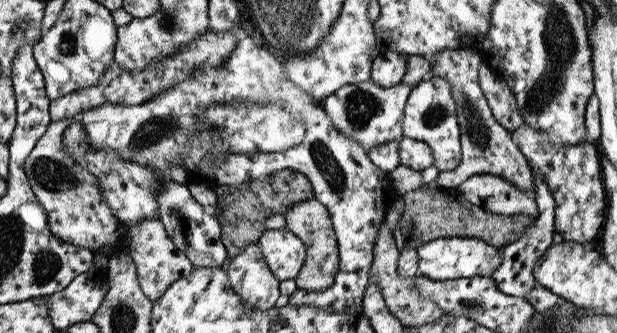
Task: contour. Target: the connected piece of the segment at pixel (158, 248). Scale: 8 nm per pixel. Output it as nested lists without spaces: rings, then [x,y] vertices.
[[[145,217],[141,221],[125,221],[123,223],[123,229],[119,231],[119,237],[111,247],[107,245],[99,245],[93,249],[93,253],[97,255],[113,255],[113,253],[123,253],[127,251],[133,259],[135,259],[135,265],[137,265],[137,271],[139,271],[139,283],[141,283],[141,289],[143,293],[153,301],[153,305],[157,305],[157,301],[165,295],[165,291],[177,281],[177,279],[183,279],[185,275],[189,275],[193,271],[193,263],[191,259],[181,251],[177,249],[177,245],[173,243],[173,239],[169,237],[165,225],[157,219],[157,217]]]

